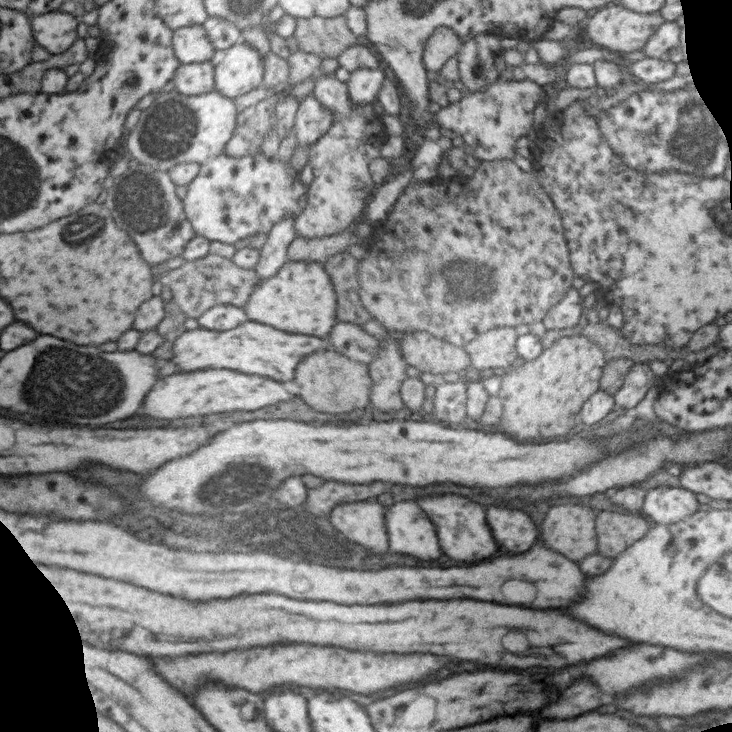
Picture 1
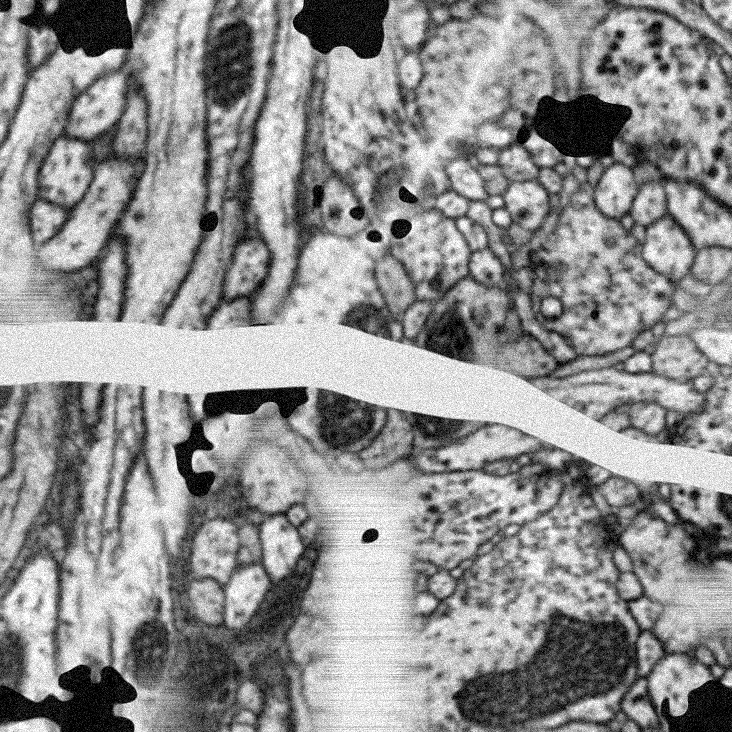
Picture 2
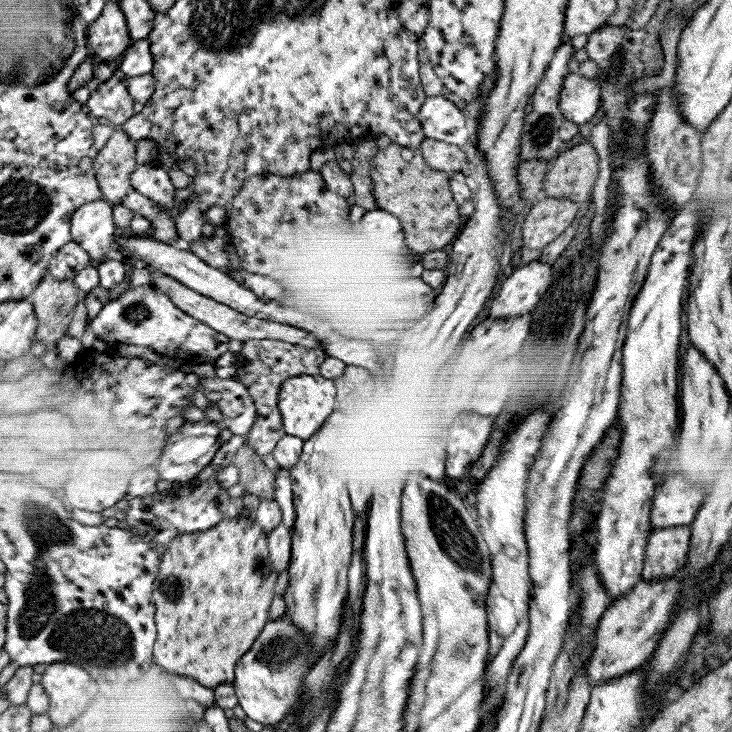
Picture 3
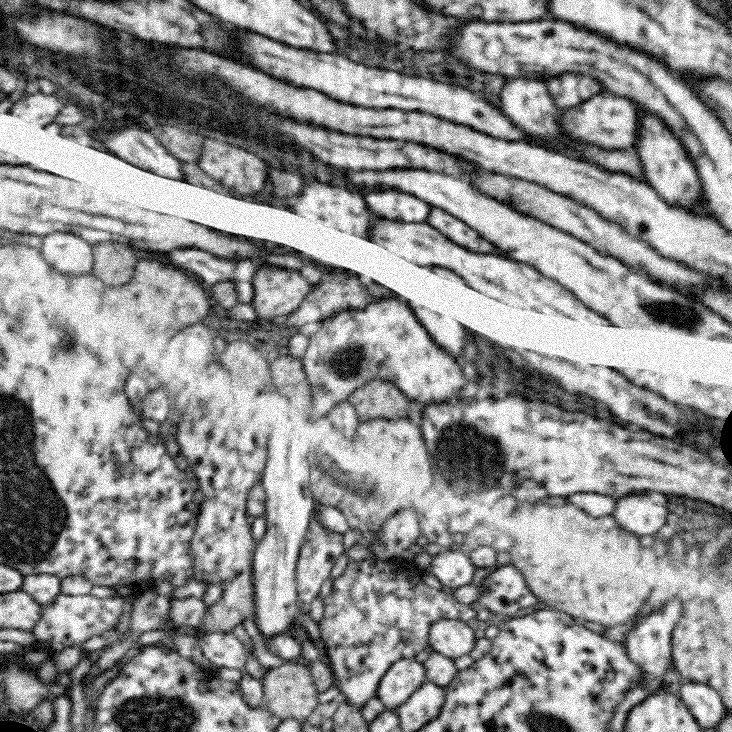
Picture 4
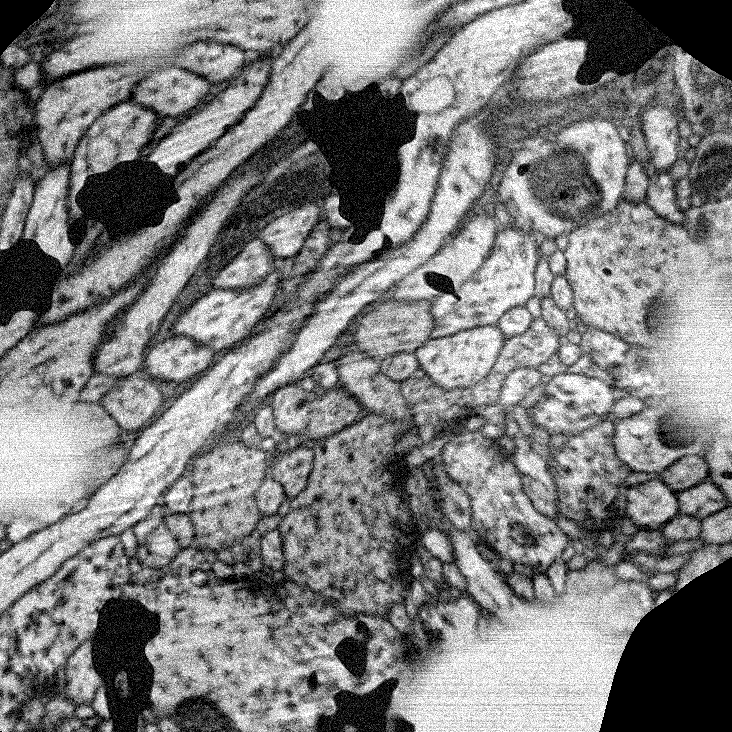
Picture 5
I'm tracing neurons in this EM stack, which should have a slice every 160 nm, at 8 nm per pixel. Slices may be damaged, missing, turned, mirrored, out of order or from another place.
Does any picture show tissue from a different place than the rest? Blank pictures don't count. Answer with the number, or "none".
none

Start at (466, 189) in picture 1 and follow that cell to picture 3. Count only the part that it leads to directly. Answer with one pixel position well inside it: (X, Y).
(284, 231)

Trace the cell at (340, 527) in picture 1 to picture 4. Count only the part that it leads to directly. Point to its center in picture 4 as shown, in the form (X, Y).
(457, 232)

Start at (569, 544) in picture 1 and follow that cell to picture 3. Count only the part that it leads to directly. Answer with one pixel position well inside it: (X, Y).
(547, 219)

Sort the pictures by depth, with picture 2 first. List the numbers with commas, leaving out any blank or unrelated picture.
2, 4, 3, 5, 1

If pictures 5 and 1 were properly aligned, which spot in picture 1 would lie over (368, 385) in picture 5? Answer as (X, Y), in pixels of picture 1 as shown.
(387, 345)

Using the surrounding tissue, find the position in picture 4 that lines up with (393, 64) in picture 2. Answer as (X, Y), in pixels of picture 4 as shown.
(611, 492)

